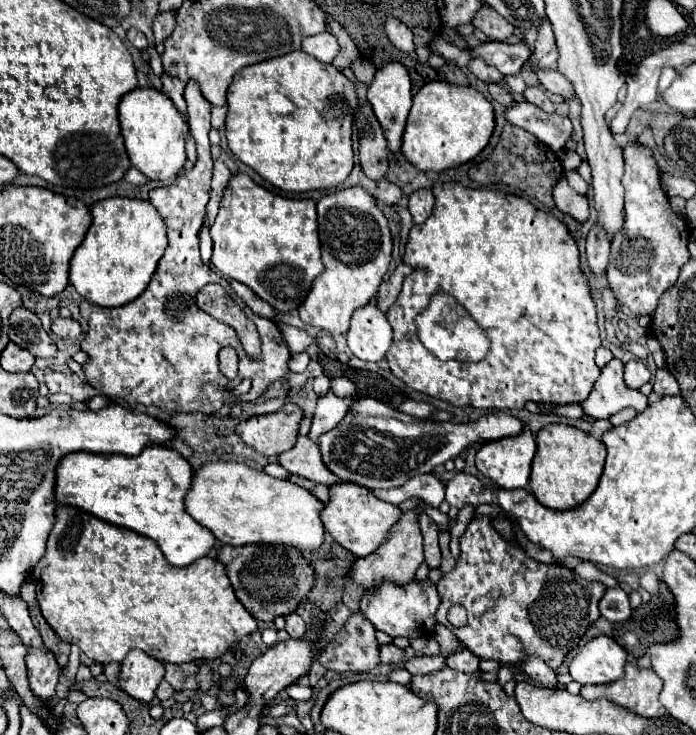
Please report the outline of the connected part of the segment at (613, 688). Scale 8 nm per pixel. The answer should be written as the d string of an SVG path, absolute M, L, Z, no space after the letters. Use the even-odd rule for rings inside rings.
M636 663L626 665L626 673L622 679L606 685L586 685L580 695L588 701L608 699L628 711L634 711L640 717L656 719L668 717L668 711L658 701L662 691L662 681L652 669L640 669Z

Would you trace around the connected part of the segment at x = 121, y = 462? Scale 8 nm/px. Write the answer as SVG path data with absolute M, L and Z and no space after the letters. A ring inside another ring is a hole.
M150 443L140 455L92 455L72 453L56 469L58 503L78 507L112 525L132 529L158 543L164 557L174 567L186 567L206 557L216 543L194 517L184 509L184 497L192 487L194 469L176 449Z

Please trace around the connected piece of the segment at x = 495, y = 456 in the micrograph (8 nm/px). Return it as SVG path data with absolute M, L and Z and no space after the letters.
M528 423L516 437L486 441L476 453L478 471L504 489L528 487L530 463L536 453L534 433Z

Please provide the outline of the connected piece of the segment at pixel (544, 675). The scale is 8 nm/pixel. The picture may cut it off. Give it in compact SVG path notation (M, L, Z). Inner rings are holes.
M530 657L526 659L520 667L516 667L520 671L524 671L534 683L542 685L542 687L556 687L558 681L556 681L556 673L540 659L540 657Z

